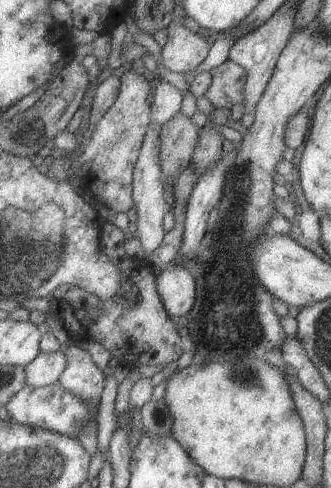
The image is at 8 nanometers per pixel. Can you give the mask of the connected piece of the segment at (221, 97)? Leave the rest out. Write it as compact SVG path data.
M228 59L211 73L213 74L212 88L205 96L214 108L226 108L230 112L230 123L238 122L248 111L248 106L244 104L248 70L234 60Z

